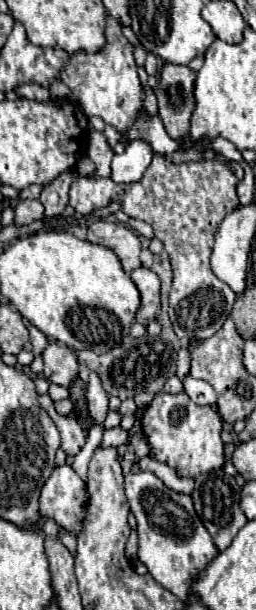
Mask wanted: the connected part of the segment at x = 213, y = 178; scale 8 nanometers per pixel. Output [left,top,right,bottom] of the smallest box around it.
[69,153,240,341]

